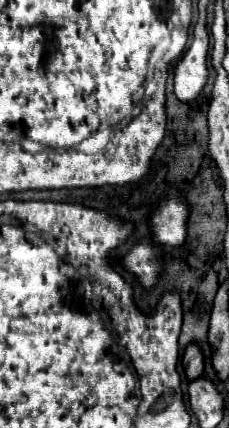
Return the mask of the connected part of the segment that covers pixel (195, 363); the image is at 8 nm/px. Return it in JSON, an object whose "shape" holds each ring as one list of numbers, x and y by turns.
{"shape":[[190,344,184,350,182,366,184,366,184,372,186,372,188,380,196,380,196,378,202,376,202,372,204,372,204,358,202,358,202,352,200,352,200,348,196,344]]}

